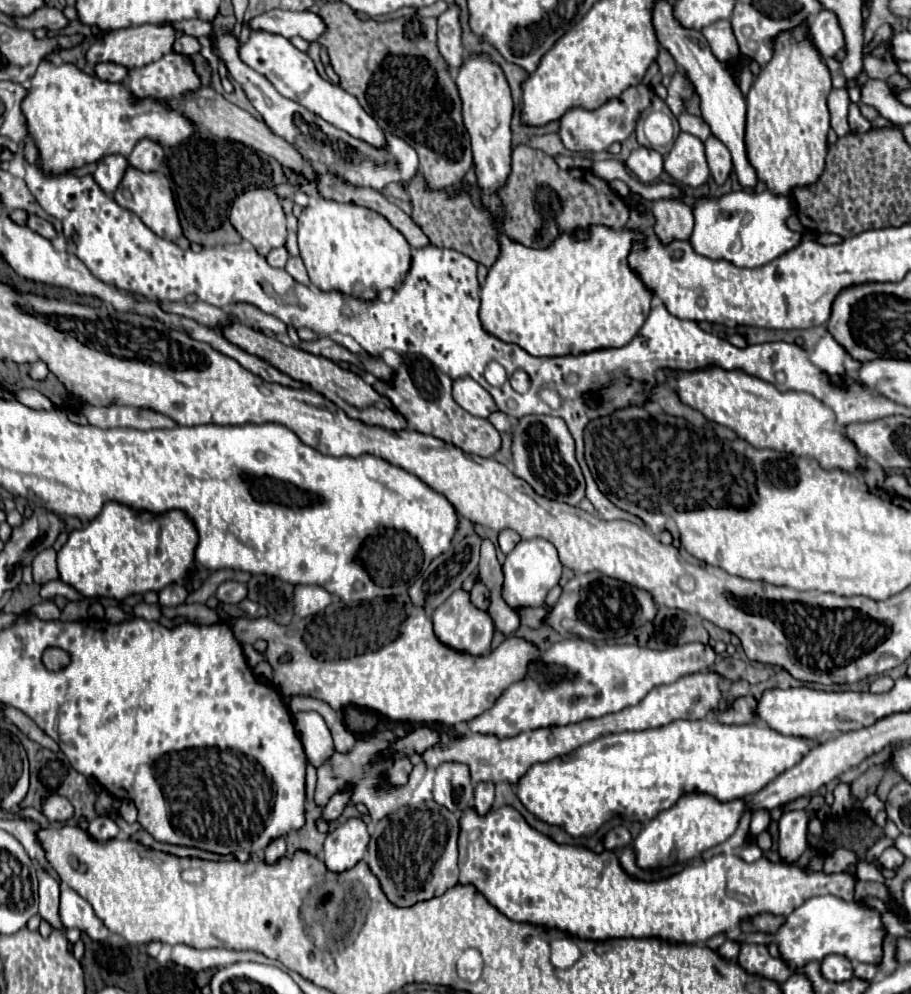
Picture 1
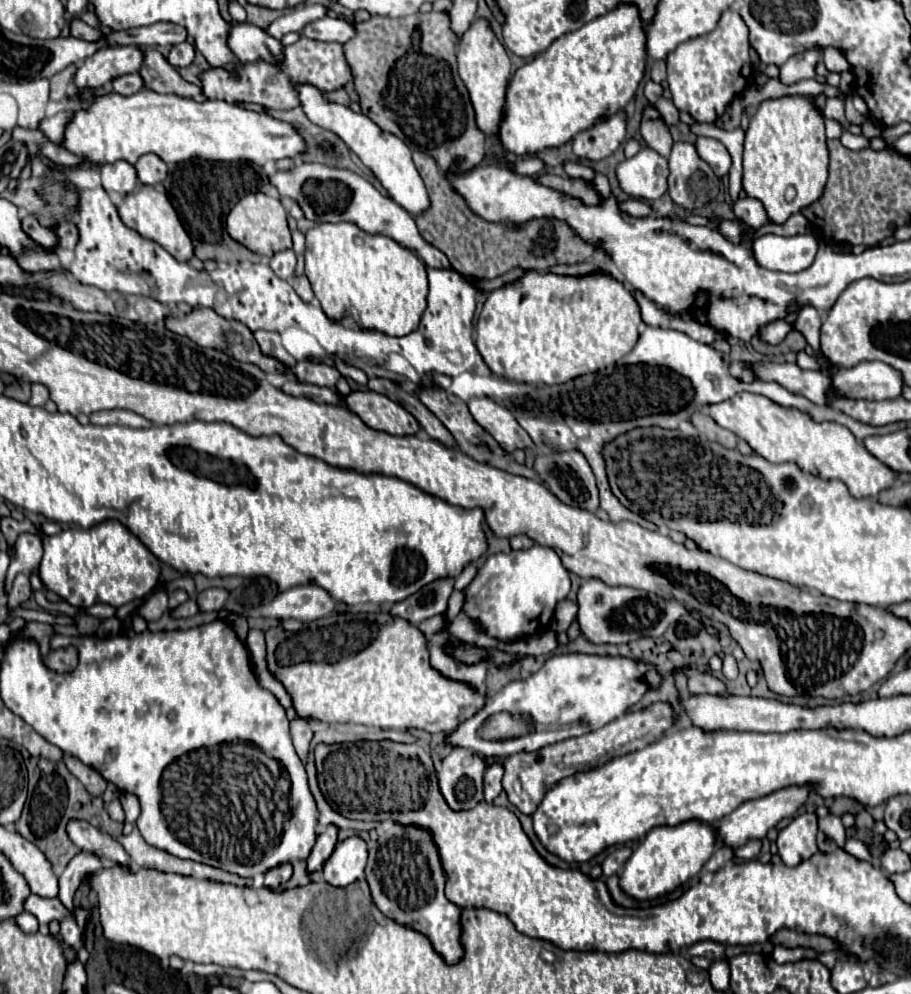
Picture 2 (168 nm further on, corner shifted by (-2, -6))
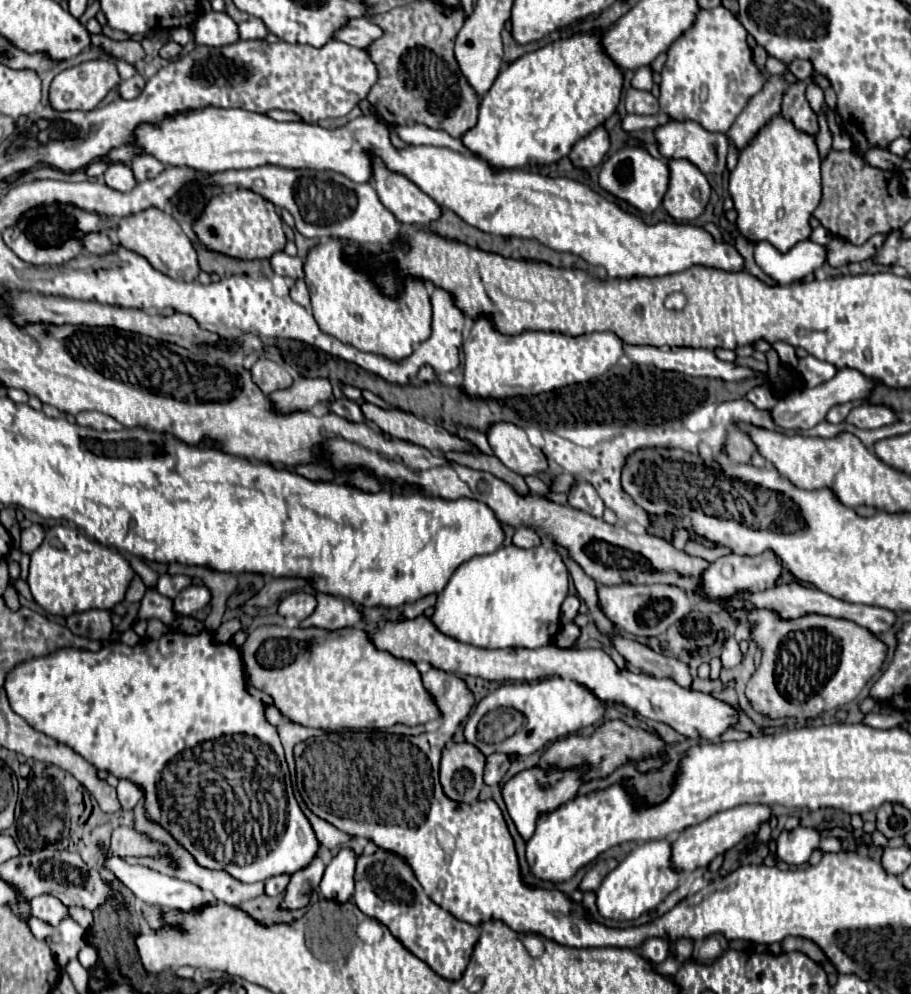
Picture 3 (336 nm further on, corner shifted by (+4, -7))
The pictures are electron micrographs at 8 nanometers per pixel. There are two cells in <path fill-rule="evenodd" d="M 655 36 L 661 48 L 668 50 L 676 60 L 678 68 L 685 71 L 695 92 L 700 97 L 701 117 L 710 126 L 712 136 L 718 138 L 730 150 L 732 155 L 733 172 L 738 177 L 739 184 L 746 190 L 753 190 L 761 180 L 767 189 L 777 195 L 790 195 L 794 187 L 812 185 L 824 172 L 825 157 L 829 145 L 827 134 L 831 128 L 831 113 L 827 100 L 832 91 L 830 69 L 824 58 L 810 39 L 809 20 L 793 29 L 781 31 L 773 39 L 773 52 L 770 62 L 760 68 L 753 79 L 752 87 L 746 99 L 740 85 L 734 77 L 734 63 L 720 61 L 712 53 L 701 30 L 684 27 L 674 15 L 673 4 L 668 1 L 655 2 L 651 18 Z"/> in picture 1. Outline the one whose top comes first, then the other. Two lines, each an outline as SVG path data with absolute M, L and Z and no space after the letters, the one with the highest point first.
M668 1L655 2L651 18L655 36L661 48L668 50L676 60L678 68L685 71L687 79L691 81L695 92L700 97L701 117L710 126L712 136L718 138L730 150L732 155L733 172L738 177L739 184L746 190L753 190L759 182L756 169L748 160L745 145L747 103L744 99L740 85L734 77L734 63L720 61L712 53L706 38L701 30L684 27L674 15L673 4Z
M809 20L793 29L781 31L773 39L770 62L760 68L745 99L747 103L745 145L748 160L756 169L758 179L777 195L790 195L794 187L812 185L824 172L829 145L827 134L831 128L831 113L827 100L832 91L830 69L810 39Z

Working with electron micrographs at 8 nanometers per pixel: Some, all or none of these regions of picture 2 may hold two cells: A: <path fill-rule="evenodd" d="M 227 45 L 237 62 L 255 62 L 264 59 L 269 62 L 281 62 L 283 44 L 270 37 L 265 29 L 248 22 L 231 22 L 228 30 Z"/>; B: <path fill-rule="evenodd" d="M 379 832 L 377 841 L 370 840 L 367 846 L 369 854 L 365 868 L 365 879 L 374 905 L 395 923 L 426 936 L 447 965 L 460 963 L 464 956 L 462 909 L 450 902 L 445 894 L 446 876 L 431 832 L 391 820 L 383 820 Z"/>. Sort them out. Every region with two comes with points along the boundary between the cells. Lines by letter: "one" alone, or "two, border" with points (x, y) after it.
A: one
B: one

